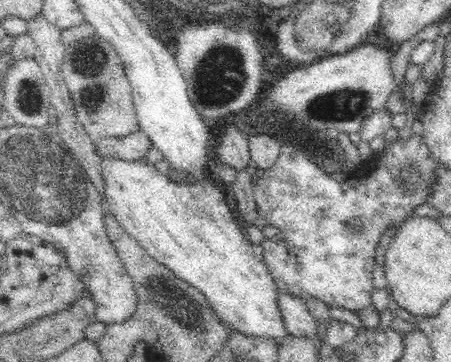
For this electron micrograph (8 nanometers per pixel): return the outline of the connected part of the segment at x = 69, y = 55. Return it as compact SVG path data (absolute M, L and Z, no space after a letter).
M95 35L69 44L61 72L74 102L78 121L92 140L129 136L139 130L131 83L116 49L107 40Z

